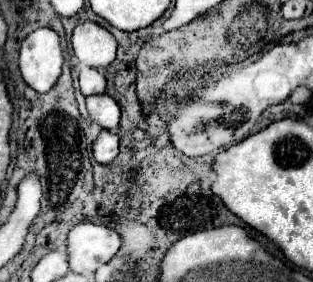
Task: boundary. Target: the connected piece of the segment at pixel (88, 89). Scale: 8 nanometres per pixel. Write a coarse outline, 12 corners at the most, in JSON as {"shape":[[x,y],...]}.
{"shape":[[80,70],[80,92],[104,94],[106,78],[100,70]]}

